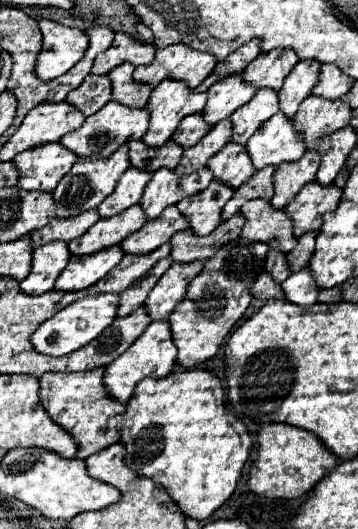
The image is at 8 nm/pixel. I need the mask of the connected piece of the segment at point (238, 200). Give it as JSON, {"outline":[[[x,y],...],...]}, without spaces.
{"outline":[[[267,166],[265,170],[257,170],[247,182],[245,186],[237,188],[233,198],[225,204],[225,208],[221,210],[221,220],[229,220],[231,216],[239,214],[239,208],[247,202],[247,200],[255,200],[255,198],[263,198],[263,200],[271,200],[273,198],[273,166]]]}

